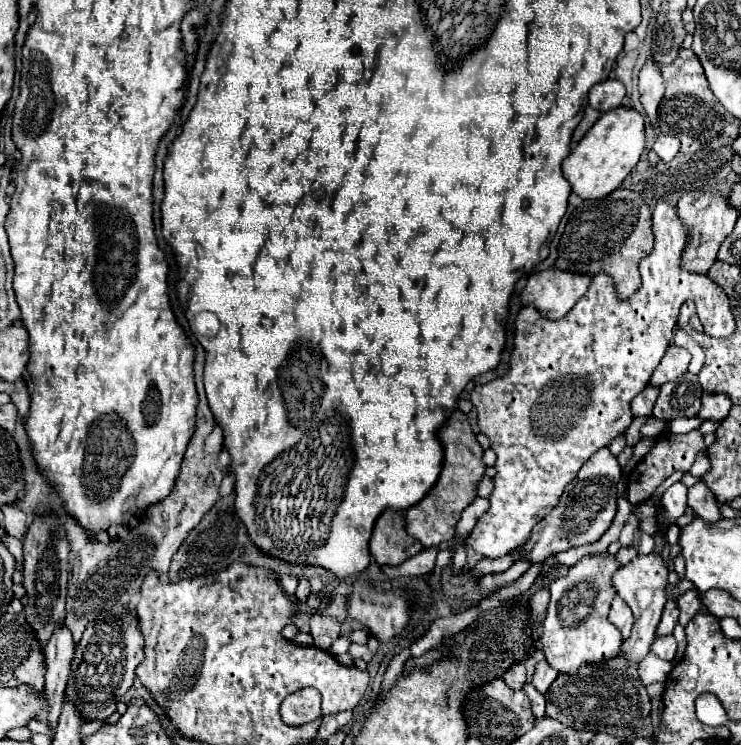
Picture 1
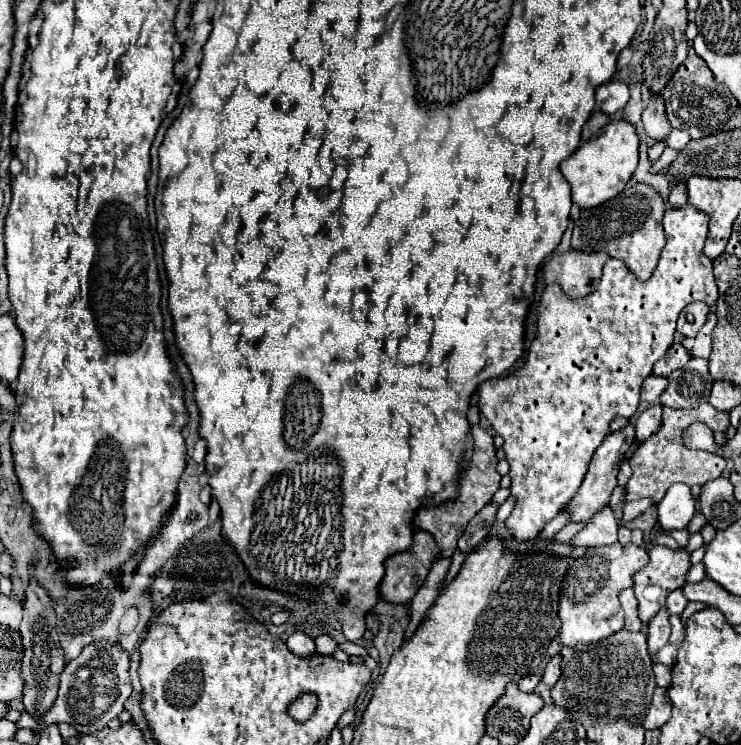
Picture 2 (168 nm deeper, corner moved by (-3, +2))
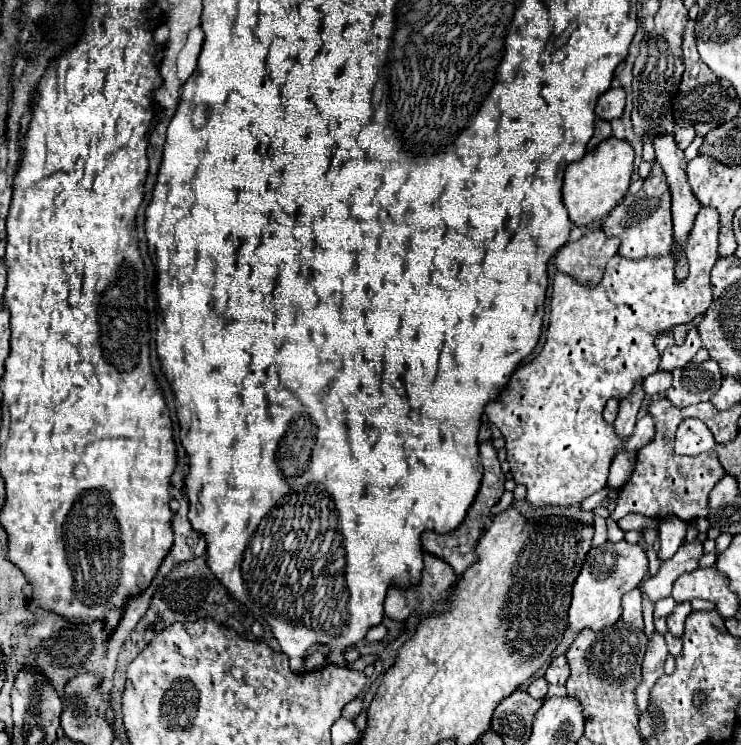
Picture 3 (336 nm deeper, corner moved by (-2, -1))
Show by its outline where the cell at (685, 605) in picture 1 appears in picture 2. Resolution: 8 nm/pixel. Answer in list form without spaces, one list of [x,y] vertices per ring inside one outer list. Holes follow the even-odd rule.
[[[682,589],[672,591],[672,593],[668,595],[668,599],[666,599],[666,609],[668,609],[670,615],[682,613],[682,611],[686,609],[686,605],[688,605],[688,601],[686,601],[686,597],[682,595]]]

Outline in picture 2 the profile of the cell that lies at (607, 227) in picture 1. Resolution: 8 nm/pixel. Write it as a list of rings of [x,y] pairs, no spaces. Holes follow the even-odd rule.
[[[636,183],[626,187],[618,197],[596,209],[580,211],[580,221],[572,231],[572,249],[578,251],[606,251],[616,259],[622,259],[636,277],[648,279],[658,265],[660,253],[664,249],[664,229],[662,217],[666,211],[666,201],[648,183]]]

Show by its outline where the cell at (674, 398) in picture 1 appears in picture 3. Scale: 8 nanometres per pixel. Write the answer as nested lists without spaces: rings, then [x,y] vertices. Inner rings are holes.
[[[713,360],[701,364],[687,364],[673,370],[673,384],[667,390],[667,398],[677,406],[685,408],[691,404],[707,402],[721,386],[721,372]]]

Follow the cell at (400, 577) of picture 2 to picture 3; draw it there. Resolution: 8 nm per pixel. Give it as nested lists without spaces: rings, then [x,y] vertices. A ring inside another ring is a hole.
[[[425,552],[423,556],[425,568],[421,582],[411,588],[397,588],[391,586],[385,600],[385,614],[393,620],[405,622],[411,612],[417,612],[419,616],[425,616],[427,612],[441,610],[447,590],[457,582],[457,576],[445,560]]]

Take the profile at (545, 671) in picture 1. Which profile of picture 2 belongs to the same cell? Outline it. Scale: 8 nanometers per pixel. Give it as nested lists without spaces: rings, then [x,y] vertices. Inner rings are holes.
[[[554,655],[554,657],[550,659],[550,663],[546,665],[546,669],[544,669],[542,681],[544,681],[548,687],[554,687],[556,681],[558,681],[558,677],[560,677],[560,661],[562,661],[562,657],[560,657],[560,655]]]

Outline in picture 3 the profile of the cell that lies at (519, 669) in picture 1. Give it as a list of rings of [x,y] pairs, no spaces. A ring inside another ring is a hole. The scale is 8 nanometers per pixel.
[[[545,678],[533,680],[533,682],[529,684],[529,688],[527,688],[527,694],[533,696],[533,698],[537,698],[537,700],[543,700],[545,694],[547,694],[547,680],[545,680]]]

